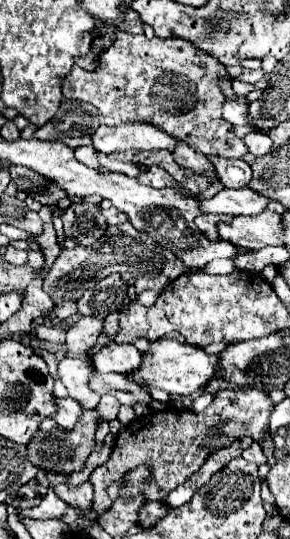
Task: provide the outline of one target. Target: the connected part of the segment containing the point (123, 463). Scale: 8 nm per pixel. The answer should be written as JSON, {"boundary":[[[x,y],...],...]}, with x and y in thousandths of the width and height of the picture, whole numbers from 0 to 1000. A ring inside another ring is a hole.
{"boundary":[[[800,720],[800,724],[752,724],[738,731],[731,750],[690,768],[586,753],[572,761],[510,764],[469,776],[407,801],[372,857],[331,868],[310,883],[310,894],[324,902],[324,950],[366,946],[366,905],[386,894],[407,894],[476,861],[517,868],[517,887],[490,902],[490,920],[510,931],[524,928],[559,931],[586,917],[586,909],[634,898],[669,876],[683,876],[717,842],[731,842],[738,835],[779,831],[786,824],[828,816],[848,805],[862,805],[869,813],[910,809],[924,798],[924,776],[938,757],[945,750],[917,727],[883,720],[828,720],[828,724]]]}

